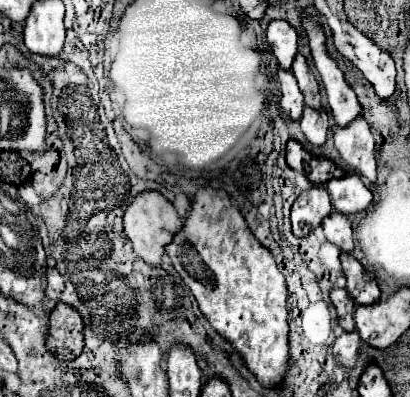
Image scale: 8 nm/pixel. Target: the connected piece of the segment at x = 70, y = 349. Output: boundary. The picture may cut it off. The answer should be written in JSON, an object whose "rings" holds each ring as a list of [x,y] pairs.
{"rings":[[[58,302],[56,308],[50,312],[50,322],[48,322],[48,338],[46,338],[46,348],[56,356],[56,358],[66,358],[74,360],[84,348],[84,322],[80,314],[68,306]]]}

